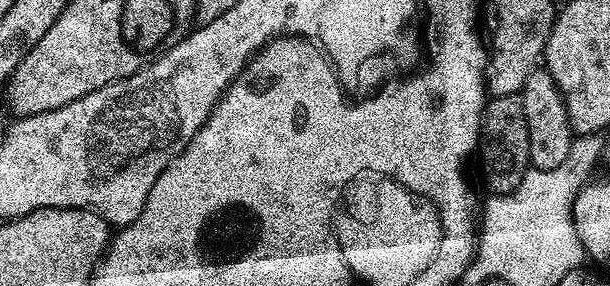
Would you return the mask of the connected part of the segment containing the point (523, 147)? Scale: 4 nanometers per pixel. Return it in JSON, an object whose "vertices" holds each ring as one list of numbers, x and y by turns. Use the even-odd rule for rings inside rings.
{"vertices":[[519,94,491,98,483,110,482,136,480,138,480,153,482,149,482,175,489,194,511,194,518,189,523,175,530,168,530,150,527,129,527,119,524,115,523,101]]}

